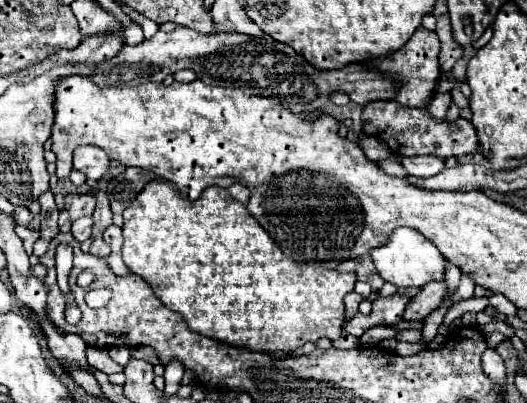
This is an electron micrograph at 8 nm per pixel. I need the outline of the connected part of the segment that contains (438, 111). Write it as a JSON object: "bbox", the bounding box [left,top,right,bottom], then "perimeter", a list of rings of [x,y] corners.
{"bbox":[428,92,450,120],"perimeter":[[[446,92],[446,94],[436,94],[434,100],[428,104],[428,110],[430,110],[430,114],[432,114],[434,118],[442,120],[442,118],[446,118],[448,104],[450,104],[450,94],[448,94],[448,92]]]}

